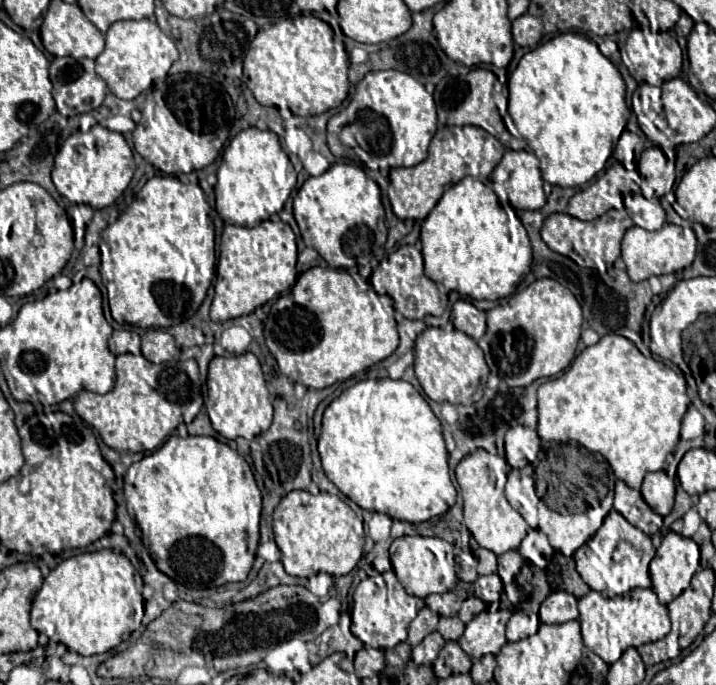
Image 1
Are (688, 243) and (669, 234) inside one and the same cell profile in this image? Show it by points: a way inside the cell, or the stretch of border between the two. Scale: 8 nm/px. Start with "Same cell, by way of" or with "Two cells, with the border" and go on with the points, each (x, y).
Same cell, by way of (687, 243)

